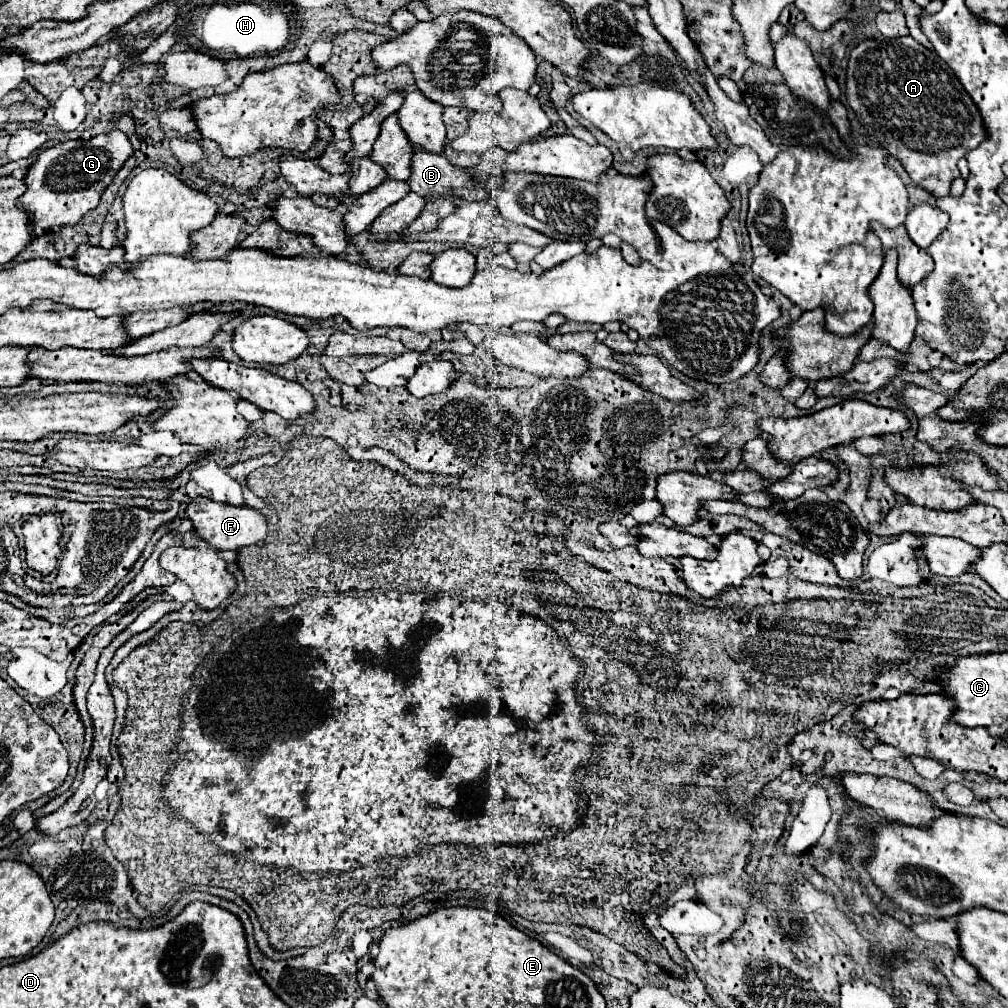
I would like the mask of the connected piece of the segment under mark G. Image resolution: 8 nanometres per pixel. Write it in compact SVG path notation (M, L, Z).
M111 130L89 140L67 140L41 150L25 176L27 192L17 200L17 206L29 212L35 226L45 230L51 226L77 224L83 214L97 208L101 194L131 154L133 146L121 130Z

